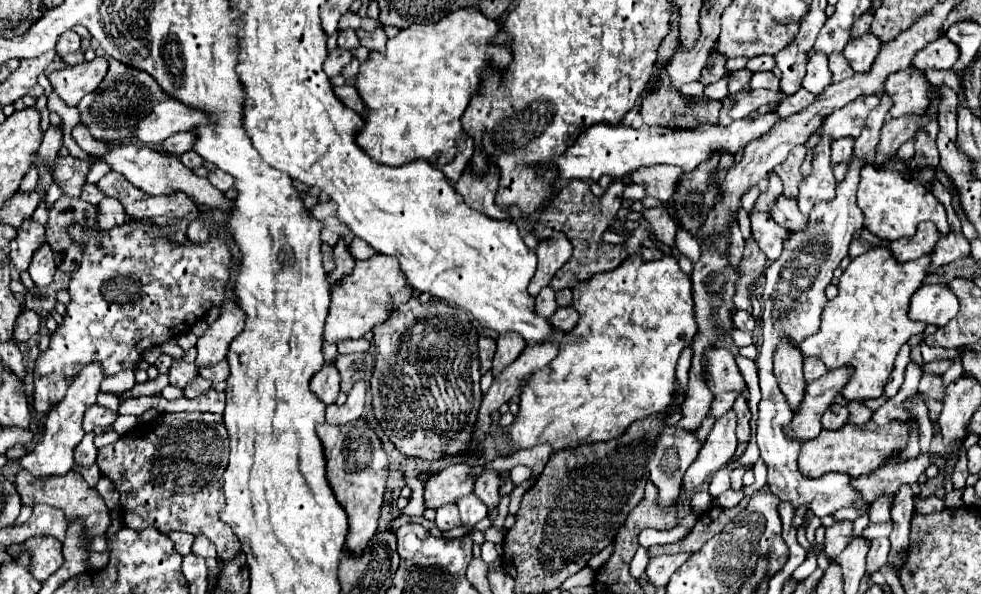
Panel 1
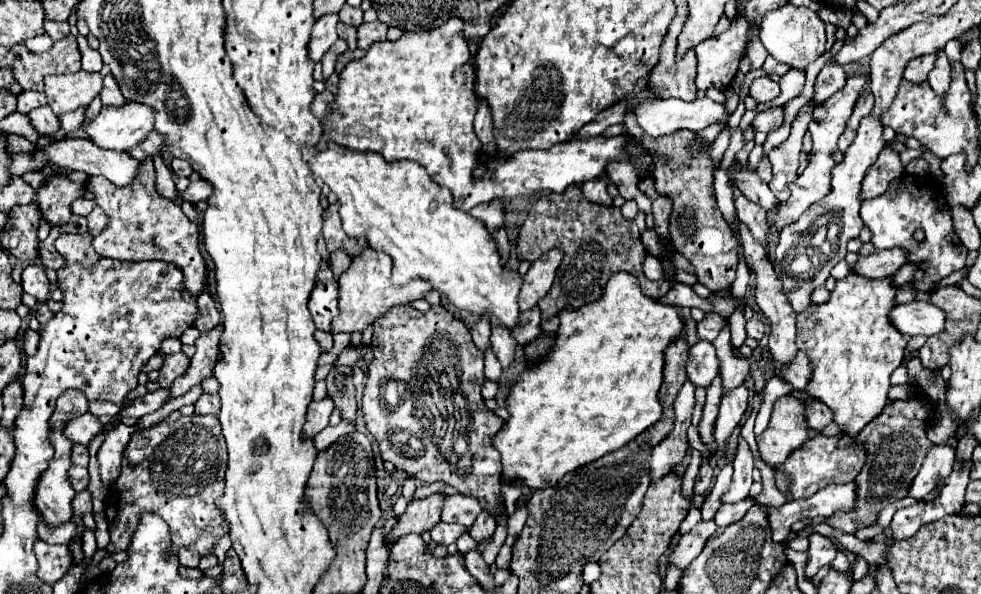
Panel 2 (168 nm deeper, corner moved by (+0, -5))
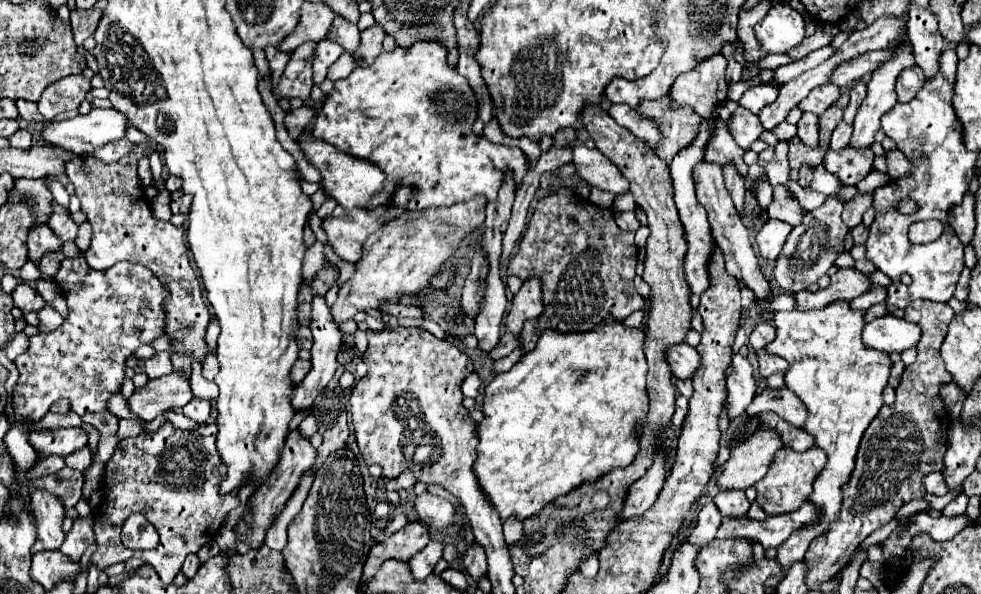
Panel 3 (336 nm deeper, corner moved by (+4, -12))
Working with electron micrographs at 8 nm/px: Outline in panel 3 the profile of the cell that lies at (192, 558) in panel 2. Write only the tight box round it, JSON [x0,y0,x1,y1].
[181,554,201,578]

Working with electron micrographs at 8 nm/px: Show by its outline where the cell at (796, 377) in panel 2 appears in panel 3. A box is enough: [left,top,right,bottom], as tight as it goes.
[757,350,789,378]

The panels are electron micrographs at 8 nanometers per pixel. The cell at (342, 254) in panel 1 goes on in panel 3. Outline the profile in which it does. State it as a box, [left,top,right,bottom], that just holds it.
[293,294,341,410]

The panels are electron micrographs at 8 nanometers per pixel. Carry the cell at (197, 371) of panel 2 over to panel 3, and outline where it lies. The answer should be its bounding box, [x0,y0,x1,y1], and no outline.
[129,372,193,422]

